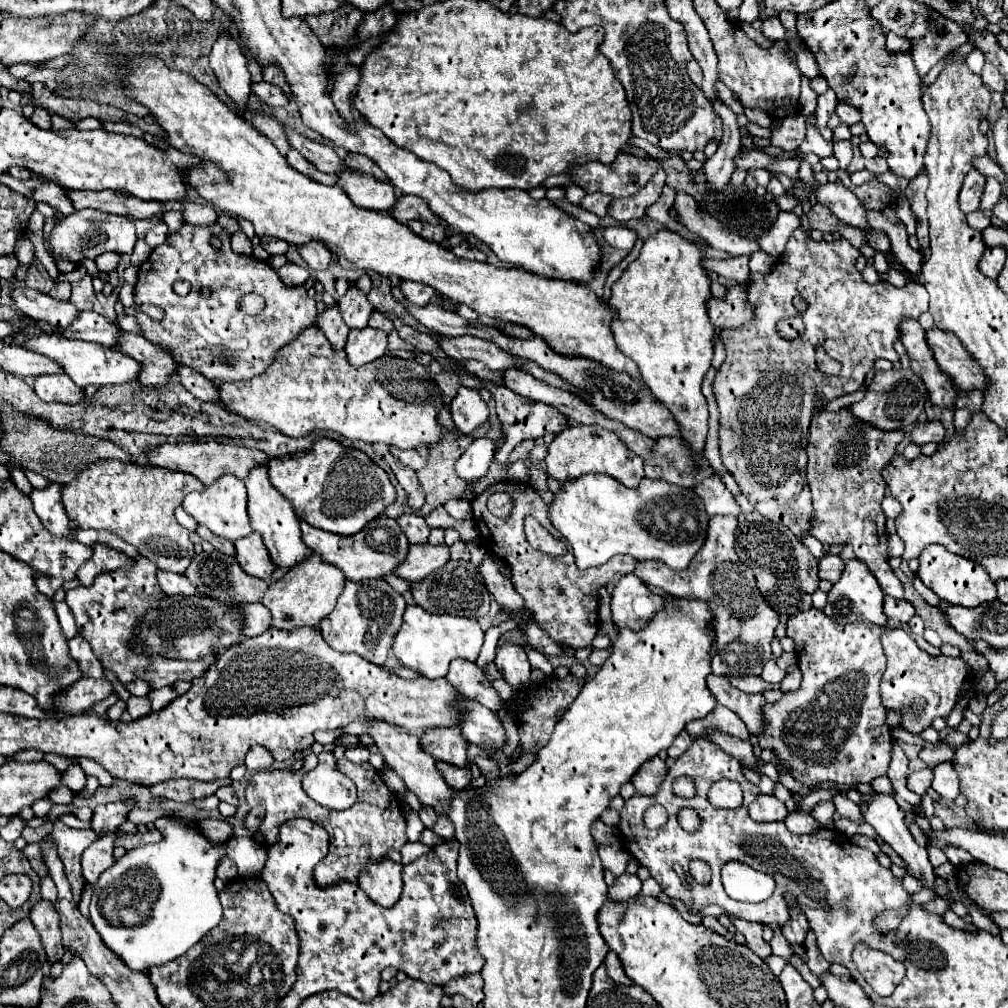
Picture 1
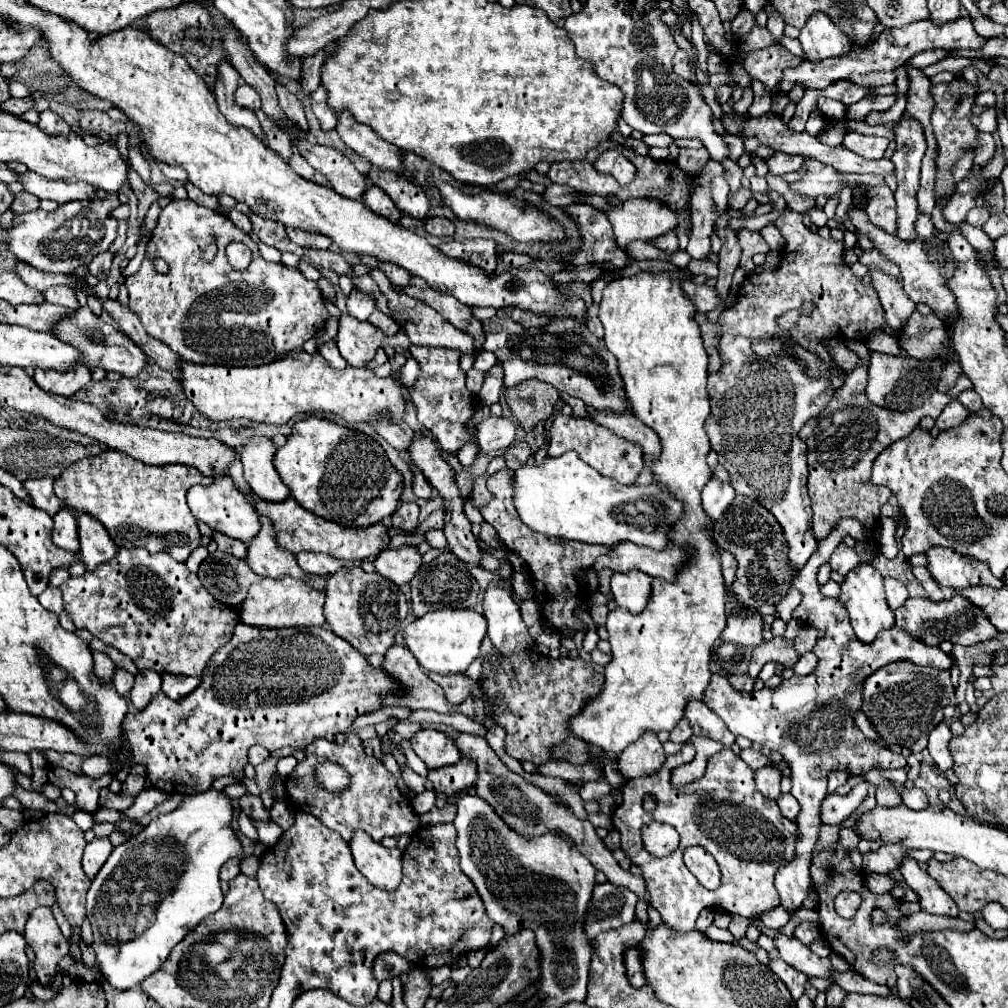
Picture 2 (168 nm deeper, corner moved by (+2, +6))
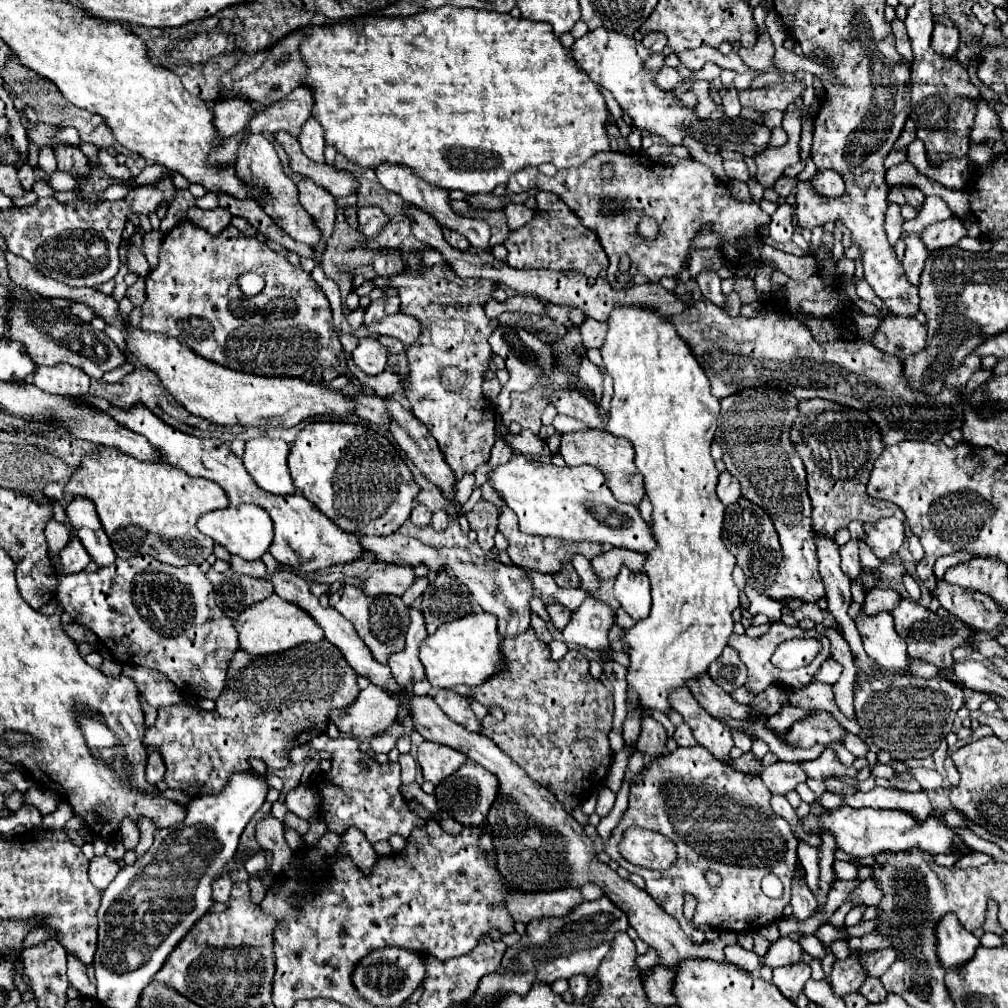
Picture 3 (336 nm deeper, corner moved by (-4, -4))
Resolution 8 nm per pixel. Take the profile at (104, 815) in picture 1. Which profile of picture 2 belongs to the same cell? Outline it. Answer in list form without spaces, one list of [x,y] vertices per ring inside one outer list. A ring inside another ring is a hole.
[[[133,764],[131,766],[131,770],[129,770],[129,776],[125,778],[125,782],[123,782],[123,794],[131,794],[131,796],[137,796],[141,790],[143,790],[143,786],[145,786],[145,770],[143,770],[143,766],[139,766],[139,764]]]

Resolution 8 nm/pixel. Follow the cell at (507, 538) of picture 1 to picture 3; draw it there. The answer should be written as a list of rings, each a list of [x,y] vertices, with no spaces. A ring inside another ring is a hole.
[[[507,506],[501,508],[497,530],[509,540],[507,554],[511,556],[511,560],[513,560],[515,566],[535,566],[539,572],[545,572],[545,574],[555,574],[555,572],[563,570],[565,564],[567,564],[567,560],[571,562],[575,554],[583,554],[587,560],[593,560],[595,556],[603,554],[601,544],[589,544],[589,542],[577,544],[577,542],[569,542],[569,540],[545,540],[543,536],[525,536],[519,530],[519,526],[517,526],[517,516]]]

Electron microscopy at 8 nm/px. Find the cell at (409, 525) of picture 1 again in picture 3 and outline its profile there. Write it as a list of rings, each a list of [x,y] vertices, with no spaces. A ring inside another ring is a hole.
[[[417,504],[411,512],[411,518],[409,518],[415,526],[427,526],[431,524],[431,512],[423,506],[423,504]]]

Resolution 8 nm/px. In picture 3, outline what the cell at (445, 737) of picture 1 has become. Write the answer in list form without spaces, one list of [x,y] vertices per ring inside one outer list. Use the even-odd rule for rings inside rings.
[[[423,742],[417,750],[417,762],[423,770],[423,778],[433,784],[443,782],[447,776],[457,772],[465,760],[465,754],[433,742]]]

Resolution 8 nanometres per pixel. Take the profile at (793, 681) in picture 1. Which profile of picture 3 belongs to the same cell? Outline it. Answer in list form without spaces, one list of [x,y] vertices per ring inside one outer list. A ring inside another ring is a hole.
[[[827,658],[819,668],[819,672],[813,676],[813,682],[825,682],[825,684],[835,684],[841,676],[841,666],[833,660],[833,658]]]

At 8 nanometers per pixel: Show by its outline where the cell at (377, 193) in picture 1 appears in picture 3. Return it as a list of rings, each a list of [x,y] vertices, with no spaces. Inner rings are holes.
[[[277,132],[275,138],[281,142],[283,150],[287,152],[289,160],[291,160],[291,168],[307,178],[311,178],[317,186],[329,190],[335,198],[347,198],[351,194],[357,194],[359,190],[359,178],[349,172],[349,170],[339,170],[327,162],[313,162],[309,160],[301,146],[299,140],[293,138],[289,132]]]

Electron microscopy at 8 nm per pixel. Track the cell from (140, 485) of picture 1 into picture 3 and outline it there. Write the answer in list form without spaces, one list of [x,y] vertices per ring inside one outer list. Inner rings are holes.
[[[105,446],[83,456],[81,466],[71,474],[65,492],[95,504],[99,520],[119,558],[149,554],[171,566],[189,566],[207,560],[213,552],[213,540],[209,550],[209,538],[197,530],[195,522],[203,512],[225,508],[229,504],[225,490],[211,480],[191,478],[169,464],[131,460]]]

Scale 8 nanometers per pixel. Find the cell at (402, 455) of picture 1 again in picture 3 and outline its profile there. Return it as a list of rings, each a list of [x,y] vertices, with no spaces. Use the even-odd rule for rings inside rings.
[[[355,396],[355,400],[357,400],[357,416],[361,420],[389,430],[391,416],[385,402],[379,396]]]

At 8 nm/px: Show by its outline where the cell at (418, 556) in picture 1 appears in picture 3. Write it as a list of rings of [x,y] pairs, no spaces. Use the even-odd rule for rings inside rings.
[[[387,566],[383,570],[373,572],[365,584],[363,590],[369,596],[375,594],[397,594],[403,596],[403,592],[415,582],[415,574],[411,566]]]

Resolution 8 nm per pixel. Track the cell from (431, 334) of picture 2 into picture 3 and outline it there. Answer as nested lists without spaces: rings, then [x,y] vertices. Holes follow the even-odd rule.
[[[395,314],[387,316],[385,320],[379,320],[377,324],[367,326],[369,334],[387,334],[397,340],[401,340],[405,346],[411,346],[421,336],[421,322],[417,322],[413,316]]]

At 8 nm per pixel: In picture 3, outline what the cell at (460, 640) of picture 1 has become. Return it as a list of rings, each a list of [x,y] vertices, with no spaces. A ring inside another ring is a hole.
[[[469,614],[465,618],[445,622],[437,628],[435,634],[427,636],[419,648],[419,660],[425,666],[425,678],[431,686],[451,688],[457,684],[477,686],[491,674],[495,674],[501,656],[499,656],[501,638],[497,636],[497,618],[489,614]]]

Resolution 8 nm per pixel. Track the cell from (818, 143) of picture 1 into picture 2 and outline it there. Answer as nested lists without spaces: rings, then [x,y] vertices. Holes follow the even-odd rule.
[[[851,132],[851,134],[845,134],[845,138],[843,138],[843,146],[849,148],[849,150],[853,150],[855,154],[859,154],[859,156],[863,156],[863,158],[879,160],[879,158],[883,158],[883,152],[887,150],[889,140],[887,140],[887,138],[863,136],[863,134]]]

